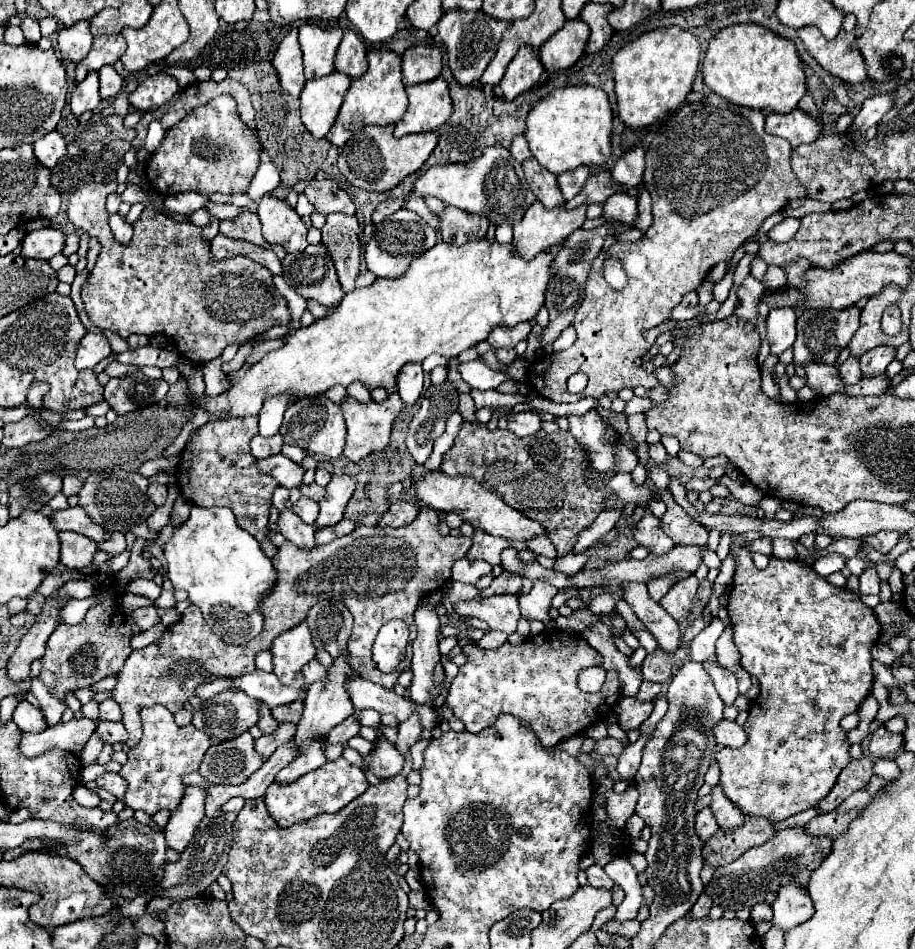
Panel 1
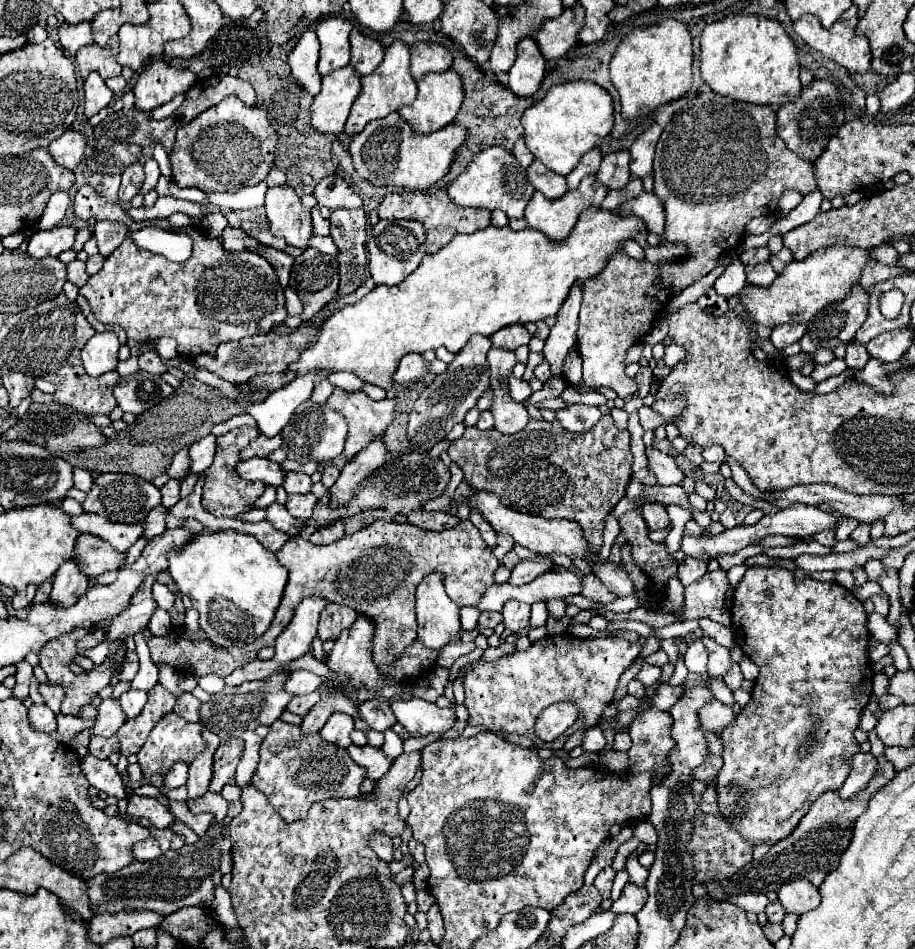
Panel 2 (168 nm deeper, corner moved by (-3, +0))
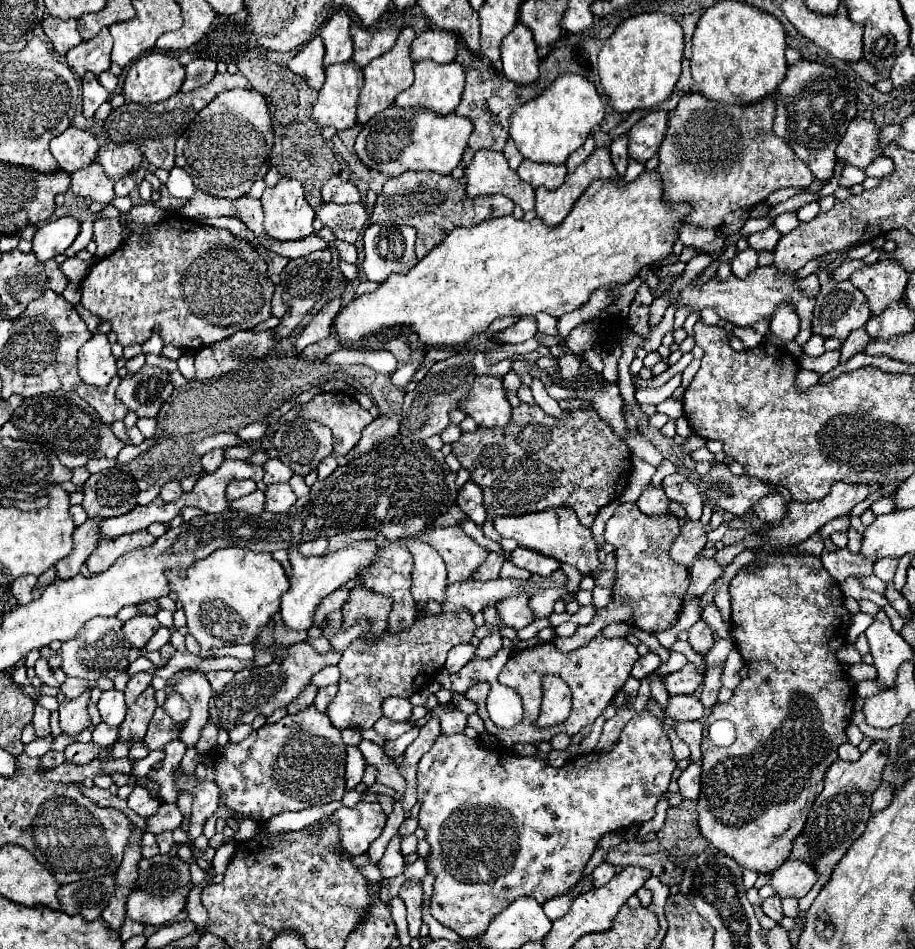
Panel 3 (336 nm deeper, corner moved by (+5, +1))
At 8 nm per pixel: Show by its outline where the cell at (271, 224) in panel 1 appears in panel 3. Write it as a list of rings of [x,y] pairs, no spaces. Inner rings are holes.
[[[281,177],[281,181],[273,189],[267,189],[263,193],[261,203],[263,203],[263,213],[265,213],[265,231],[273,239],[279,239],[279,241],[297,241],[297,239],[309,237],[313,233],[315,209],[307,203],[305,189],[303,189],[303,185],[297,179]]]

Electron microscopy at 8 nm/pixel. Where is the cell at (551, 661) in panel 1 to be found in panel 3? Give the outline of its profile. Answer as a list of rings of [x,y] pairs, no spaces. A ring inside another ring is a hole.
[[[603,633],[595,635],[587,645],[575,649],[575,651],[569,651],[569,653],[559,653],[555,649],[555,645],[551,643],[541,643],[541,645],[535,645],[531,649],[525,649],[513,657],[509,657],[509,661],[505,663],[505,667],[501,669],[497,681],[501,685],[507,685],[511,689],[515,689],[521,699],[523,699],[523,721],[513,727],[513,729],[499,729],[487,715],[487,709],[485,709],[485,699],[489,695],[489,683],[477,683],[475,687],[471,687],[465,697],[469,697],[471,701],[477,703],[479,707],[479,717],[485,721],[485,729],[495,735],[499,739],[499,743],[507,749],[511,749],[513,745],[517,743],[535,743],[535,741],[549,741],[553,735],[557,733],[567,733],[567,735],[575,735],[581,731],[581,727],[585,725],[593,725],[593,721],[611,705],[613,697],[621,691],[621,687],[625,685],[629,673],[631,673],[631,667],[633,663],[639,659],[639,653],[633,645],[627,643],[627,639],[609,639],[605,637]],[[547,673],[553,673],[553,675],[559,675],[573,691],[573,711],[571,715],[559,723],[559,725],[553,725],[553,727],[545,727],[545,729],[539,729],[535,727],[535,721],[539,717],[539,709],[541,709],[541,677],[547,675]]]

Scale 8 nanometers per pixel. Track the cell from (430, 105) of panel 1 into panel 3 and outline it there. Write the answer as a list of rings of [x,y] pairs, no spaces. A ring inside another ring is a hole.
[[[431,59],[415,63],[415,83],[395,99],[397,107],[427,107],[439,115],[449,115],[461,101],[465,87],[463,67],[459,63],[439,65]]]

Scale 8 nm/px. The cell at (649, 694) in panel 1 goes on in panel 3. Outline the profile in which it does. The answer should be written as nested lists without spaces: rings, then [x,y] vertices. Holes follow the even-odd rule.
[[[647,653],[645,657],[641,657],[641,659],[633,665],[631,675],[633,675],[635,679],[643,679],[643,677],[649,675],[651,671],[655,671],[659,665],[661,665],[661,659],[659,659],[655,653]]]

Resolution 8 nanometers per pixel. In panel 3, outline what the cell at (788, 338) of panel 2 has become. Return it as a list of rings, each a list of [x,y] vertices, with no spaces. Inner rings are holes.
[[[779,305],[775,317],[771,319],[771,333],[781,339],[783,345],[791,343],[799,333],[799,317],[791,305]]]

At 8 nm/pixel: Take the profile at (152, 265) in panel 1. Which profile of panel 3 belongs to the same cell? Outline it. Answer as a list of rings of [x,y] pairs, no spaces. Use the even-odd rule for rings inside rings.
[[[167,217],[165,221],[161,223],[155,223],[155,225],[147,225],[147,231],[143,229],[145,235],[149,235],[149,243],[147,245],[141,245],[139,243],[139,235],[143,233],[137,233],[137,227],[135,223],[127,223],[129,229],[131,229],[131,235],[129,239],[115,251],[111,253],[111,257],[103,257],[99,259],[89,275],[81,281],[81,305],[85,309],[89,309],[93,315],[113,323],[113,329],[117,333],[117,339],[123,347],[127,345],[135,345],[135,343],[145,343],[153,333],[157,333],[167,345],[175,345],[175,347],[181,347],[185,351],[193,351],[197,347],[205,347],[205,345],[213,345],[217,341],[223,341],[227,337],[231,337],[233,333],[237,331],[247,331],[247,329],[253,329],[257,323],[265,321],[271,317],[271,297],[273,297],[273,283],[267,275],[267,263],[257,255],[257,251],[243,239],[237,239],[233,233],[229,233],[227,229],[217,229],[217,227],[207,227],[207,225],[199,225],[191,219],[177,219],[177,217]]]

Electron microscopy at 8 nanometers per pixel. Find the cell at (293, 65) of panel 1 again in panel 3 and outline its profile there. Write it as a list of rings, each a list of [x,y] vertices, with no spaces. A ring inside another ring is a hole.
[[[315,37],[311,39],[303,51],[289,63],[289,69],[295,75],[301,75],[307,85],[311,85],[313,89],[321,89],[325,83],[325,67],[323,67],[323,55],[325,55],[325,47],[323,47],[323,39]]]

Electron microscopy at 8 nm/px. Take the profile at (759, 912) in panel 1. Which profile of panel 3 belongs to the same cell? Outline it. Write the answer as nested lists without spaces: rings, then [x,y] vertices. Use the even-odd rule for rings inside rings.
[[[775,895],[775,897],[769,897],[769,899],[765,899],[763,901],[763,911],[771,917],[771,919],[775,919],[777,923],[783,919],[783,909],[781,909],[781,899]]]

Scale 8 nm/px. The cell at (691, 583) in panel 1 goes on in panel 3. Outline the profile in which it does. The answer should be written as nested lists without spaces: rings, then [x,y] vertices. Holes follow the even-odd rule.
[[[685,521],[681,533],[675,537],[671,545],[669,555],[673,557],[675,563],[691,567],[695,555],[703,551],[705,543],[707,543],[707,535],[703,531],[703,525],[699,521]]]

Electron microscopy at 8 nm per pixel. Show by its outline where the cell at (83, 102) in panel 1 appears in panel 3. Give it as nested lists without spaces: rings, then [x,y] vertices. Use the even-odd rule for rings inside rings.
[[[87,73],[83,77],[83,115],[93,117],[105,101],[109,101],[109,91],[99,85],[93,73]]]

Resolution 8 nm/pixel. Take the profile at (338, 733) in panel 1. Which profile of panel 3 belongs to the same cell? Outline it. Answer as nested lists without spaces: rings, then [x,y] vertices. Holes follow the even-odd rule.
[[[389,697],[383,703],[383,715],[393,721],[409,721],[413,705],[409,699],[403,697]]]

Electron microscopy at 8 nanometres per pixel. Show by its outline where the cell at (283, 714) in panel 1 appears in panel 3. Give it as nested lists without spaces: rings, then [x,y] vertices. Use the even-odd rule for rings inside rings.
[[[307,685],[307,687],[303,689],[303,693],[301,693],[295,701],[291,701],[291,703],[287,705],[287,711],[289,711],[289,713],[299,713],[299,711],[303,711],[305,707],[313,705],[317,691],[319,691],[317,685]]]

